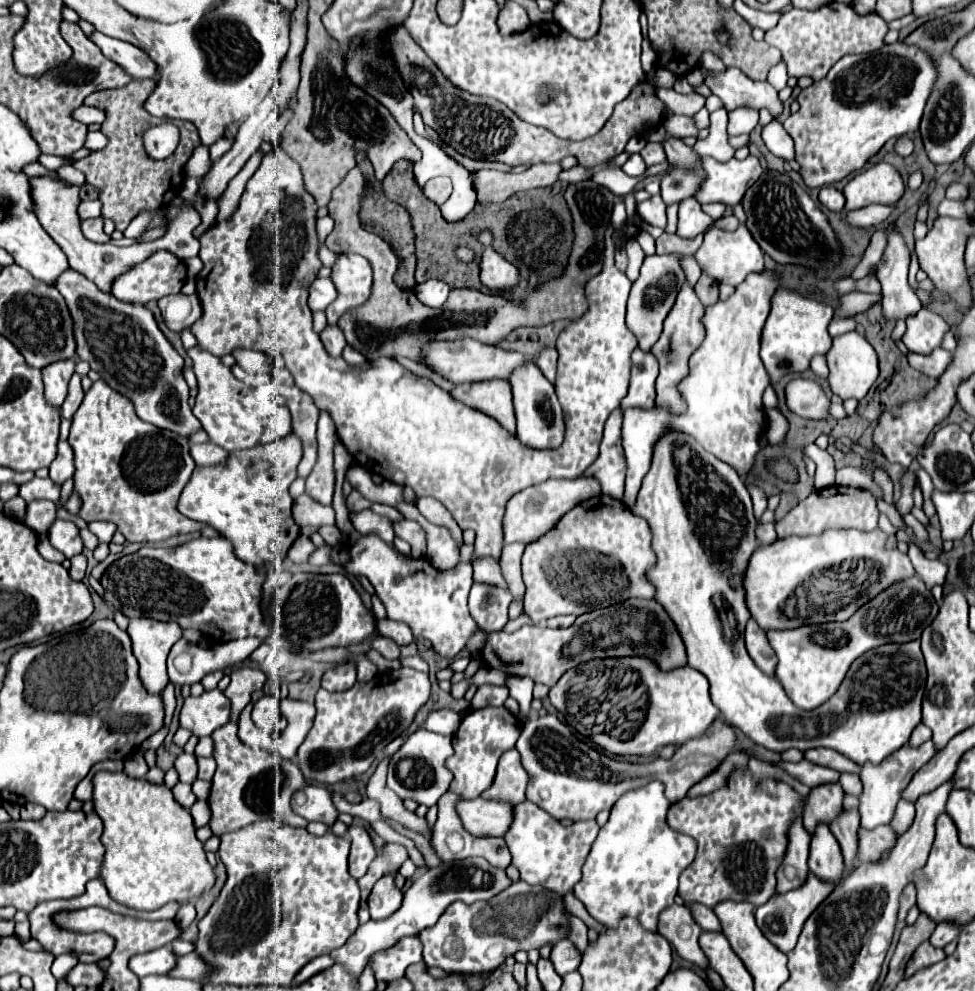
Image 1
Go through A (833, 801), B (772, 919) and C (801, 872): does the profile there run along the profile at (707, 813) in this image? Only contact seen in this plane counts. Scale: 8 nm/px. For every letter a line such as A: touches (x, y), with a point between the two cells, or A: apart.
A: touches (804, 807)
B: touches (766, 901)
C: touches (785, 851)

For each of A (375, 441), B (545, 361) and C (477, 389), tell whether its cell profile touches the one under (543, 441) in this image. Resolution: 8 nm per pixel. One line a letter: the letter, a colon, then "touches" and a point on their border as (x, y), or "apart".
A: touches (563, 430)
B: touches (542, 372)
C: touches (512, 405)

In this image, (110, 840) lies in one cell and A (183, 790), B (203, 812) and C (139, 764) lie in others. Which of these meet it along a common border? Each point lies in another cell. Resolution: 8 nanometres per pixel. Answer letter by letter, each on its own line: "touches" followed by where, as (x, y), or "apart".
A: touches (176, 800)
B: touches (192, 818)
C: touches (133, 776)

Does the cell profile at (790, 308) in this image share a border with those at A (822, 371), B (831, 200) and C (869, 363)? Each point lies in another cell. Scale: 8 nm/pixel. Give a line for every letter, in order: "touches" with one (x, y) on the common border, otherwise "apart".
A: touches (812, 357)
B: apart
C: touches (830, 347)

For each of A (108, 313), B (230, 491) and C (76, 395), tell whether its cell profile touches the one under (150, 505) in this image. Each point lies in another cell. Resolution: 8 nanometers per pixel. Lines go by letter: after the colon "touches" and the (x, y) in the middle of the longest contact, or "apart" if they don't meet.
A: touches (138, 415)
B: touches (178, 501)
C: touches (78, 407)

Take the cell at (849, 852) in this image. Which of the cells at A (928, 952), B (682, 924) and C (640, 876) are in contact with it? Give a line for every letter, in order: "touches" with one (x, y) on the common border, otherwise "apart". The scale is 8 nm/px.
A: apart
B: apart
C: apart

